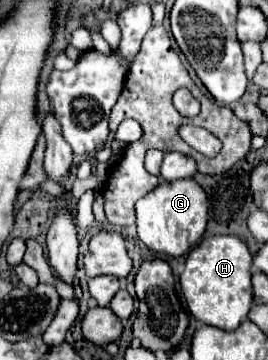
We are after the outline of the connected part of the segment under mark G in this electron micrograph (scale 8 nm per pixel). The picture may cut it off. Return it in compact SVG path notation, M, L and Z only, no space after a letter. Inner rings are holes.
M181 179L173 183L161 183L149 195L137 203L137 231L139 239L153 251L179 257L195 247L207 225L209 203L203 187L195 179Z

